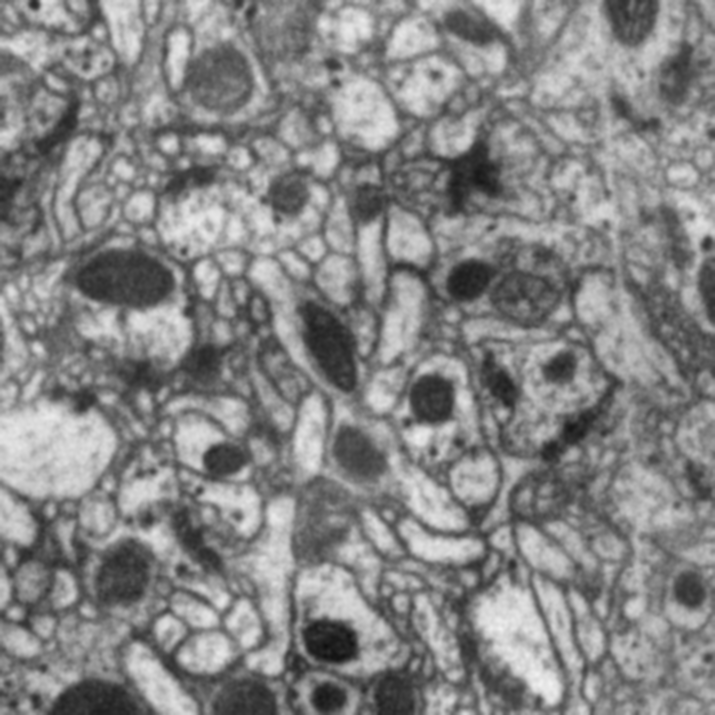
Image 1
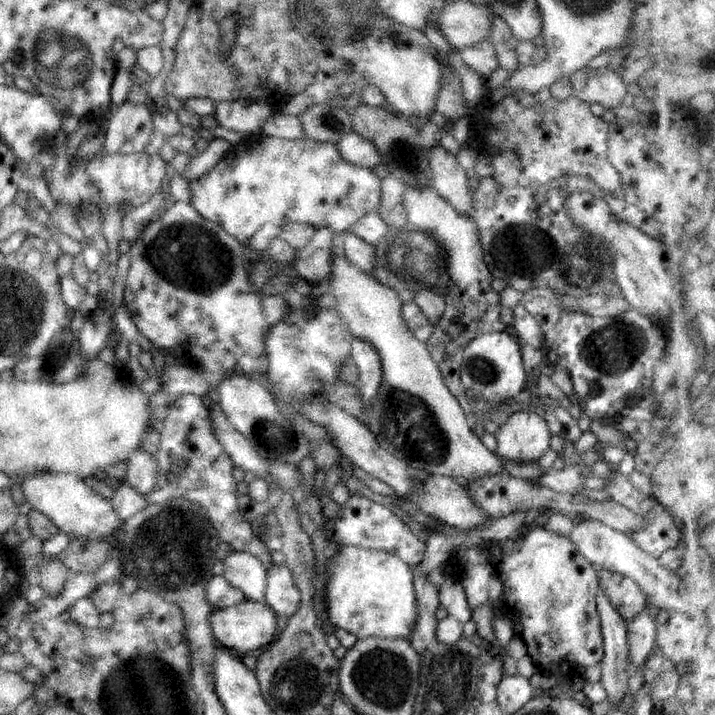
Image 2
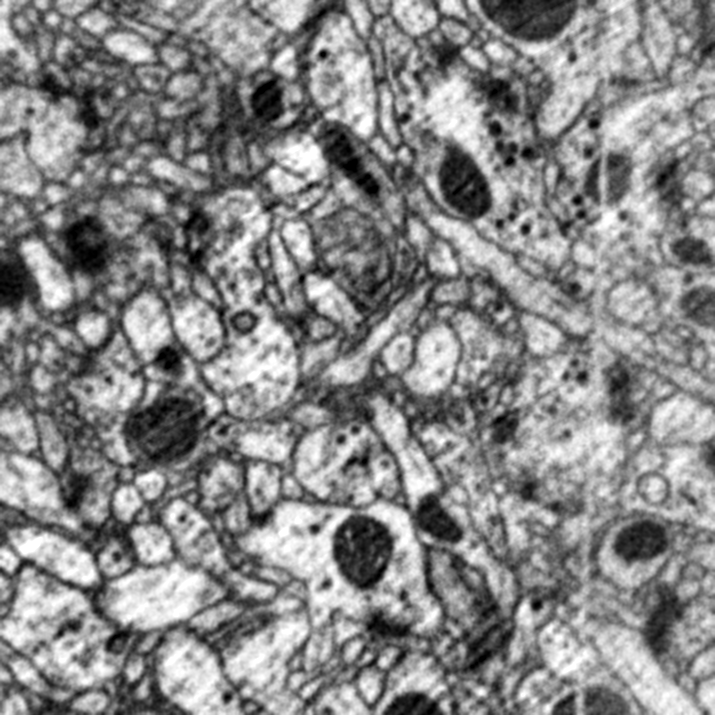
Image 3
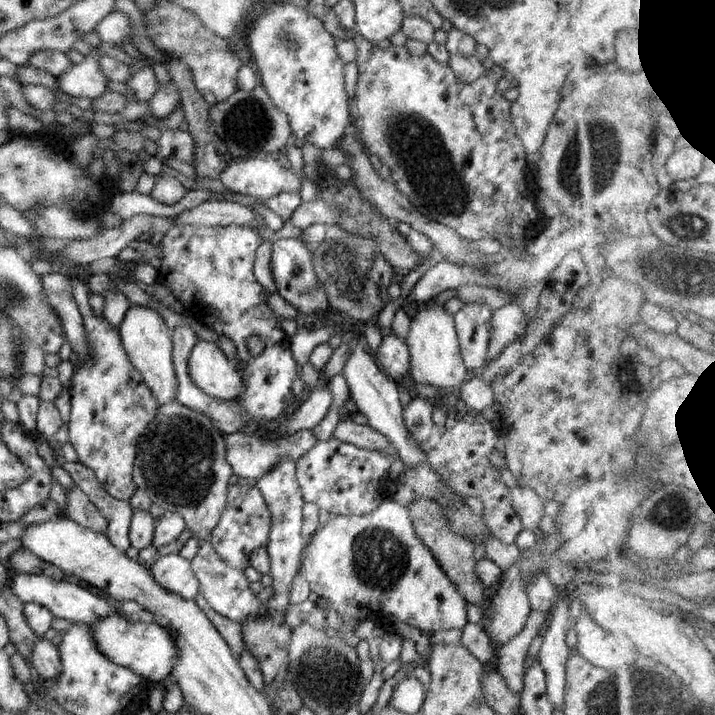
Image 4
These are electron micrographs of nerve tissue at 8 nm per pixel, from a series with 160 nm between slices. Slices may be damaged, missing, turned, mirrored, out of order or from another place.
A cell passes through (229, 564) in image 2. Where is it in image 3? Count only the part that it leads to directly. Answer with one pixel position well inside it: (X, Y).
(127, 501)

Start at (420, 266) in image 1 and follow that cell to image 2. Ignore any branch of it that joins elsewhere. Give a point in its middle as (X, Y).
(449, 178)

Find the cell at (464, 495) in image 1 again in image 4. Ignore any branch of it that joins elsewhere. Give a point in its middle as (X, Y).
(436, 360)

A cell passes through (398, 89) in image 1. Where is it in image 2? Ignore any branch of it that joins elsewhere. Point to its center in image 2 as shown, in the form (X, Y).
(482, 59)

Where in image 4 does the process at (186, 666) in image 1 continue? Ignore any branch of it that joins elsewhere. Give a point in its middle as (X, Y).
(65, 600)

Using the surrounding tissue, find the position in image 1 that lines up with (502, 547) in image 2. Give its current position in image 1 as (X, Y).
(450, 573)

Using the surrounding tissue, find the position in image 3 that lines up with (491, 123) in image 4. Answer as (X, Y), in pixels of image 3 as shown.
(513, 128)

